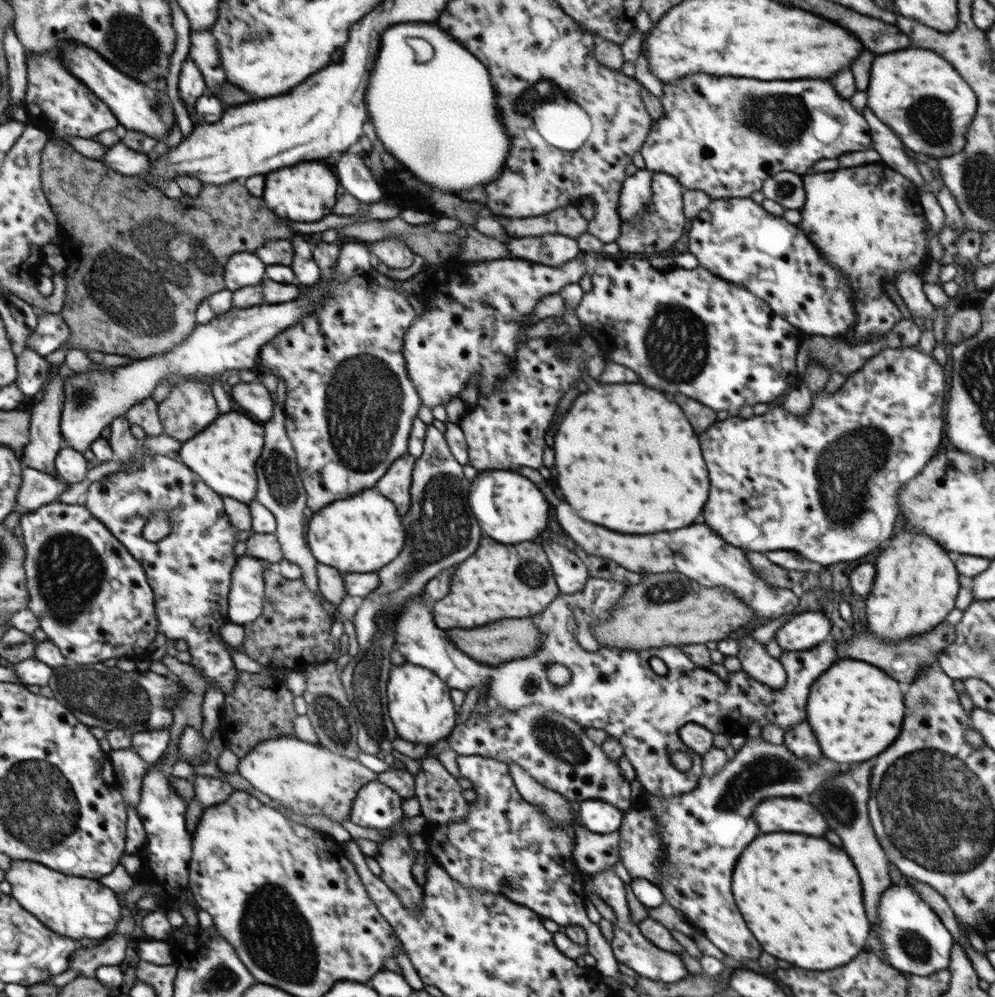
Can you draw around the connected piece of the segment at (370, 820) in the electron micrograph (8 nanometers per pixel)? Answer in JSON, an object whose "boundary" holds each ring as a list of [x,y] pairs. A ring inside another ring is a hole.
{"boundary":[[[378,780],[365,784],[351,806],[352,823],[372,829],[391,829],[405,820],[402,812],[404,798]]]}

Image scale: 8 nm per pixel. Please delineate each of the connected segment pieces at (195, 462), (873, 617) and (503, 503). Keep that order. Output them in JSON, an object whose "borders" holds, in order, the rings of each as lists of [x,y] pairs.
{"borders":[[[[234,410],[222,413],[202,434],[183,442],[178,453],[182,462],[198,476],[204,476],[204,482],[220,496],[250,504],[257,493],[258,478],[254,466],[264,449],[264,428],[246,416],[244,412]]],[[[903,523],[898,524],[896,530],[902,532],[894,534],[890,544],[876,556],[876,578],[865,600],[870,628],[886,641],[932,631],[945,622],[960,592],[960,574],[956,572],[948,552],[940,548],[936,540]]],[[[507,470],[479,471],[471,480],[468,504],[474,518],[480,522],[480,528],[488,532],[490,538],[502,544],[518,544],[532,541],[548,524],[548,502],[544,494],[519,472]]]]}

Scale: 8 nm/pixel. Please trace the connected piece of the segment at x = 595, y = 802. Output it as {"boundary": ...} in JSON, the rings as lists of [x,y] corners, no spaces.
{"boundary":[[[600,799],[583,800],[579,803],[581,824],[597,837],[620,829],[623,811],[616,806]]]}

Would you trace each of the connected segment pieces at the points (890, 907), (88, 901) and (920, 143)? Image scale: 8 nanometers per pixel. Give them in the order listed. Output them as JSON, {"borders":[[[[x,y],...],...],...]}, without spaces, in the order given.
{"borders":[[[[892,884],[878,901],[878,938],[882,942],[883,958],[890,966],[896,968],[900,972],[905,972],[908,975],[928,976],[935,972],[948,969],[950,963],[950,954],[955,940],[950,931],[944,926],[936,911],[922,899],[918,891],[912,889],[908,884]]],[[[24,859],[10,861],[5,879],[11,884],[11,895],[28,912],[64,937],[104,940],[115,932],[123,918],[123,907],[118,894],[98,879],[65,875],[48,868],[48,865]]],[[[906,48],[882,54],[872,64],[867,107],[890,126],[903,145],[915,153],[947,157],[960,152],[976,114],[978,99],[972,87],[936,52]]]]}

